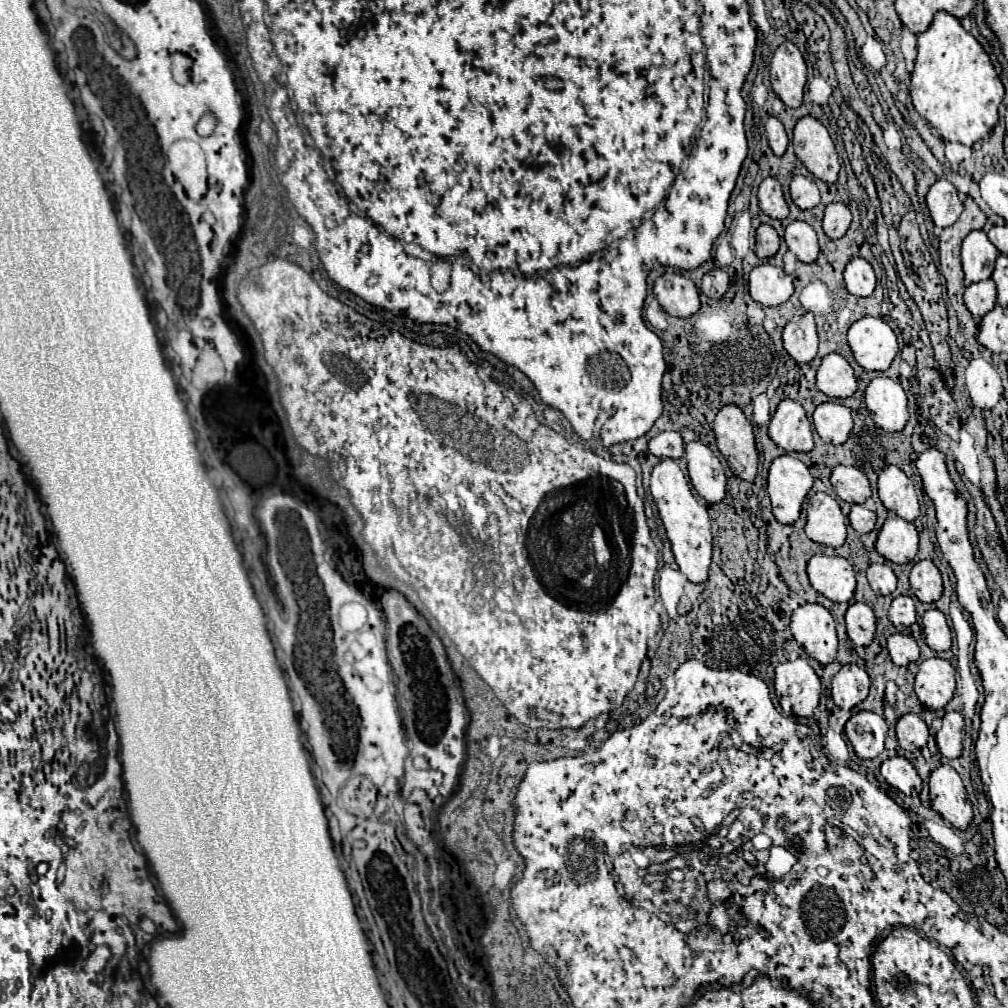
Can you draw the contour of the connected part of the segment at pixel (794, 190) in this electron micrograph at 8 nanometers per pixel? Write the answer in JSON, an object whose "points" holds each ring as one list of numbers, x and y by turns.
{"points":[[793,176,791,184,789,184,789,192,791,192,791,200,801,208,815,208,819,204,819,188,813,180,805,178,805,176]]}

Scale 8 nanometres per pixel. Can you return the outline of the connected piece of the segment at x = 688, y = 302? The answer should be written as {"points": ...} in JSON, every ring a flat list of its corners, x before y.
{"points":[[667,272,659,276,653,284,653,294,669,316,689,318,699,310,699,292,693,280,683,274]]}

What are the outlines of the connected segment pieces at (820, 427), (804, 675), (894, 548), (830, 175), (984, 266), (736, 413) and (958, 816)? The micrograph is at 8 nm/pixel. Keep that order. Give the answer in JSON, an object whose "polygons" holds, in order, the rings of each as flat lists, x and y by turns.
{"polygons":[[[823,402,813,412,817,434,829,444,843,444,853,428,851,410,839,402]],[[807,660,781,662,775,668,775,694,783,714,809,718,819,704,821,682]],[[889,514,885,524,881,526,875,550,893,564,907,564,915,558,919,548,919,536,915,524,905,522,903,518]],[[803,116,793,130,795,156,819,180,831,184,837,180,839,158,827,128,813,116]],[[973,230,961,244,961,264,965,272,965,282,981,282,993,274,995,258,999,256,997,248,989,242,983,230]],[[723,406,713,422,719,452,727,458,731,472,753,482,757,476,757,448,753,426,737,406]],[[943,764,929,776,929,798,931,808,939,812,957,830,967,830,973,820,973,806,961,776,953,766]]]}

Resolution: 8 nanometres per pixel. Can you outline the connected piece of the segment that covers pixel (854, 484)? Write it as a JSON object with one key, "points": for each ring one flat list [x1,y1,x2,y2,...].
{"points":[[835,466,831,472,831,484,837,496,849,504,863,504,871,496,871,486,865,474,853,466]]}

